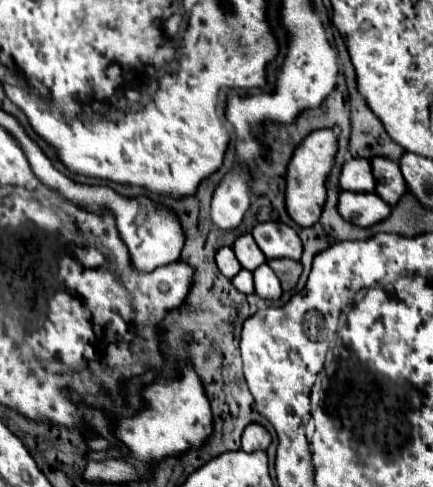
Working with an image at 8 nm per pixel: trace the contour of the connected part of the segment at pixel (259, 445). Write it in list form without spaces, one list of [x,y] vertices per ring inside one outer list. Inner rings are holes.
[[[253,423],[253,425],[245,427],[245,431],[243,431],[243,447],[241,447],[243,451],[247,451],[247,453],[257,451],[257,449],[265,451],[269,445],[271,445],[271,435],[263,425]]]

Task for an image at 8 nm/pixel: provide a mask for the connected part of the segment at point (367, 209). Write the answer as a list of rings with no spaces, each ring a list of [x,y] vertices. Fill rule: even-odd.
[[[341,191],[337,201],[337,211],[341,211],[341,217],[357,227],[371,227],[385,219],[391,211],[391,207],[379,199],[375,193],[351,193]]]

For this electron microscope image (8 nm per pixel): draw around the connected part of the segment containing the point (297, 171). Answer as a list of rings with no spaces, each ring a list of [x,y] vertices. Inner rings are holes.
[[[331,129],[313,131],[293,153],[287,165],[287,187],[285,187],[285,209],[289,217],[299,227],[309,227],[317,223],[317,215],[321,215],[321,207],[325,205],[325,179],[331,171],[333,157],[337,153],[337,137]]]

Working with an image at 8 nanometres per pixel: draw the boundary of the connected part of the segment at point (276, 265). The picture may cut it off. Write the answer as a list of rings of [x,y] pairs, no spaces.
[[[271,259],[271,261],[267,261],[267,265],[279,277],[281,287],[285,291],[289,291],[289,289],[293,289],[297,285],[299,275],[301,275],[301,263],[299,261],[293,261],[293,259]]]

